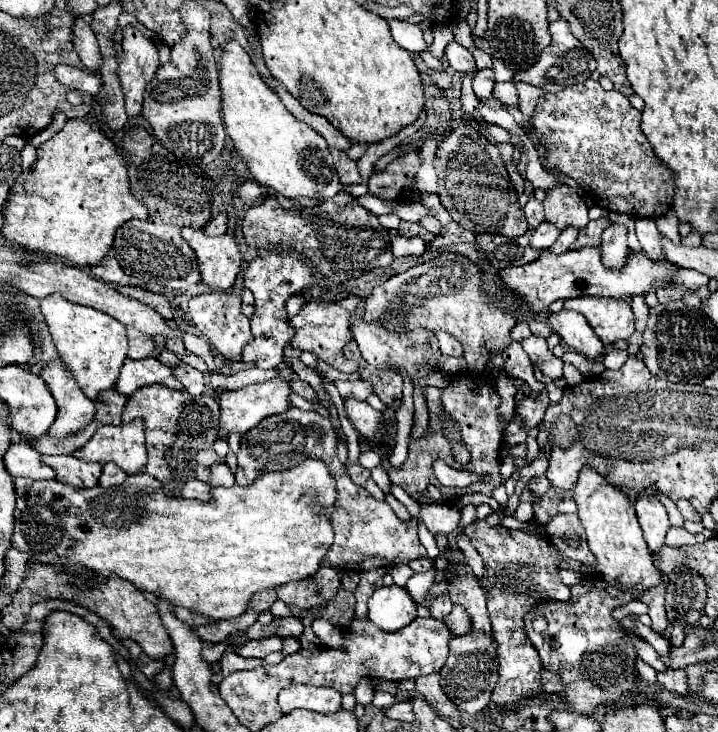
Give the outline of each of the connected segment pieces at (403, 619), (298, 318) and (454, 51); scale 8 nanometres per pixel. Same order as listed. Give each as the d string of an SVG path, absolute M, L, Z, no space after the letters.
M392 584L380 586L368 600L368 620L384 632L402 630L416 618L416 604L410 594Z
M351 296L340 302L328 302L328 300L312 300L308 304L302 306L302 310L290 320L292 326L296 328L296 336L290 342L294 348L304 350L304 352L312 352L316 358L324 360L326 364L334 366L340 372L356 372L358 370L358 362L356 360L348 360L342 352L342 348L352 340L352 332L350 332L350 316L356 312L361 299L357 296Z
M452 40L446 46L446 58L448 58L450 68L454 68L456 72L464 72L464 74L468 74L468 72L474 74L476 72L476 64L474 64L472 54L464 46L460 46L456 40Z

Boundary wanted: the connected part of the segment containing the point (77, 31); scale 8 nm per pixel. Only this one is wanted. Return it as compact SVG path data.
M76 18L74 22L74 48L88 70L98 72L102 68L102 54L98 48L98 40L82 18Z

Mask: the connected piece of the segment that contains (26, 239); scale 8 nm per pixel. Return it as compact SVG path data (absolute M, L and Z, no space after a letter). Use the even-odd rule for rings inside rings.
M94 114L80 120L68 120L54 138L38 148L38 160L34 162L32 170L22 172L12 186L8 204L4 208L4 238L32 252L64 256L76 266L100 264L110 250L120 224L132 218L148 218L148 208L130 192L130 160L122 152L124 150L102 132L100 120Z

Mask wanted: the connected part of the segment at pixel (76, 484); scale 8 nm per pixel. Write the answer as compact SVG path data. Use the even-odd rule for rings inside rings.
M42 456L42 462L48 464L54 472L56 472L56 480L62 484L70 484L72 488L94 488L98 484L100 472L102 472L102 464L94 464L94 462L82 462L74 456Z

